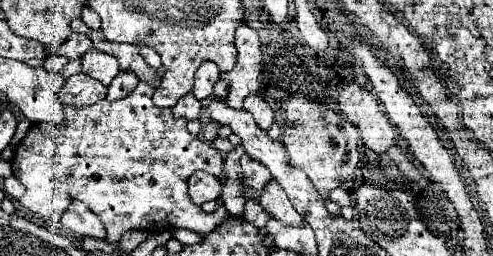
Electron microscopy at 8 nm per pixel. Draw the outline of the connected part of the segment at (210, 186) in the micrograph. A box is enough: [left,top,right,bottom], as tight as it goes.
[187,171,221,205]

